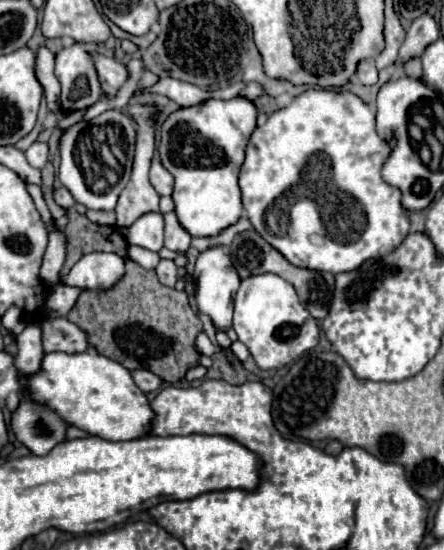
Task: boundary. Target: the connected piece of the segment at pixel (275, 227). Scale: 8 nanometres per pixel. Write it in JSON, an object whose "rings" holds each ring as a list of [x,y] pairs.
{"rings":[[[311,88],[299,94],[289,106],[273,112],[249,138],[239,186],[253,228],[293,266],[317,272],[351,272],[367,260],[387,256],[411,228],[411,212],[401,204],[403,194],[381,178],[381,168],[393,148],[393,138],[385,140],[377,134],[373,108],[353,92]]]}

